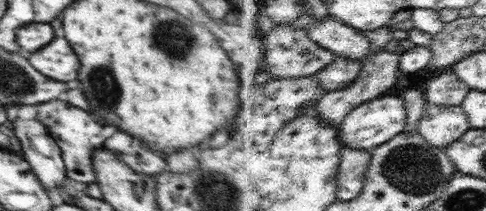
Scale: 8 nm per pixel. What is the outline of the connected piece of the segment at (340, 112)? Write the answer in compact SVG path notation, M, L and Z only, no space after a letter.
M385 48L376 49L373 56L369 56L364 62L365 69L362 71L361 77L355 80L354 85L344 90L328 92L328 95L317 106L317 112L325 122L329 122L337 128L342 128L344 121L353 110L365 103L385 97L386 92L398 84L398 78L400 78L400 71L402 70L401 55L389 52Z

